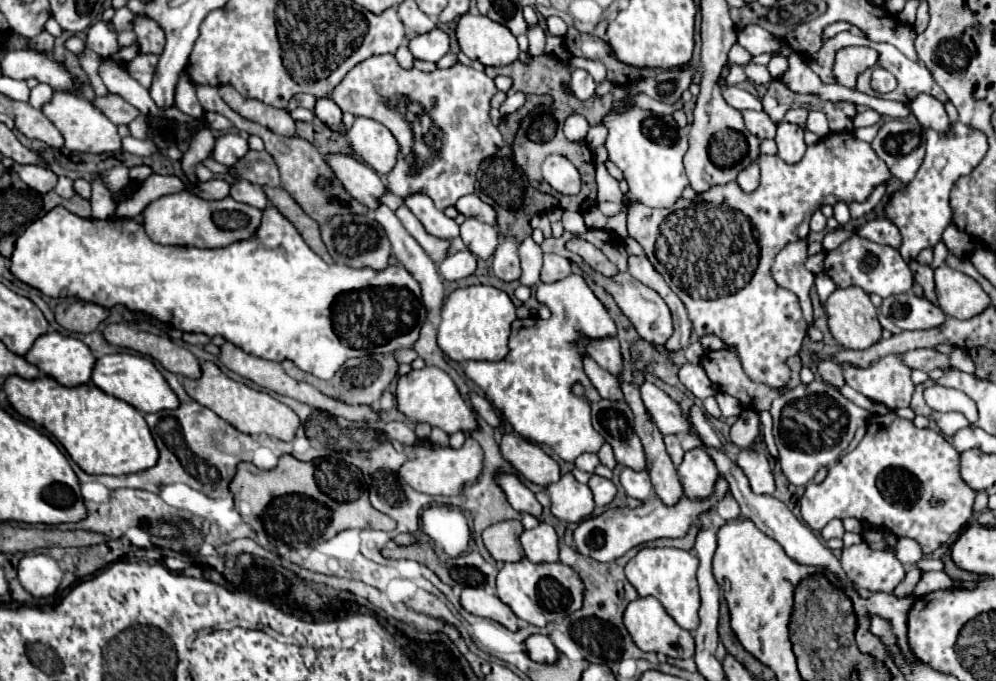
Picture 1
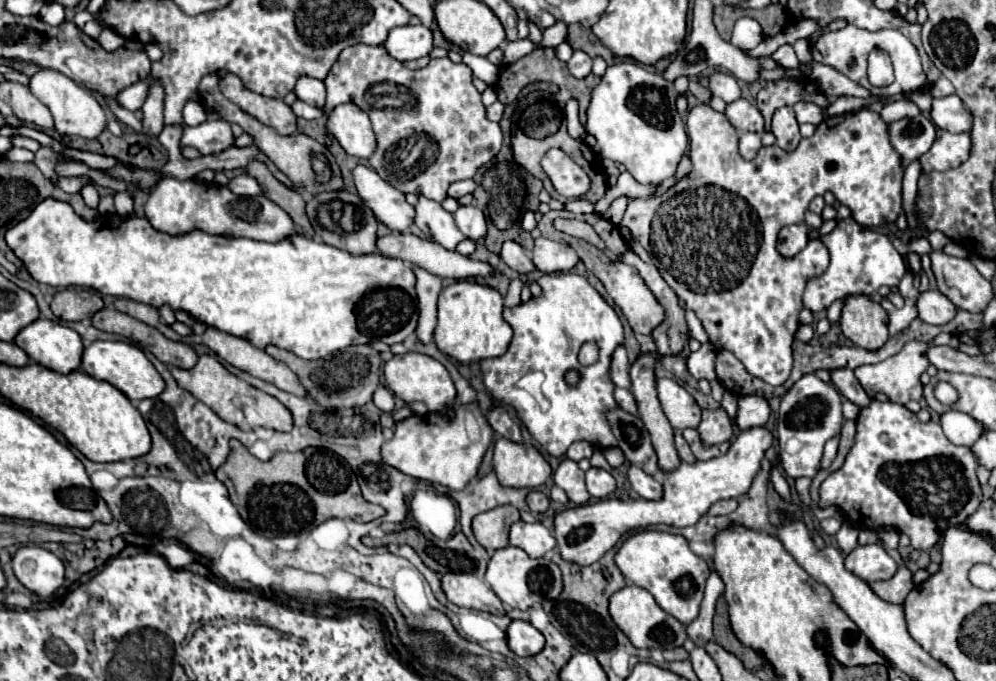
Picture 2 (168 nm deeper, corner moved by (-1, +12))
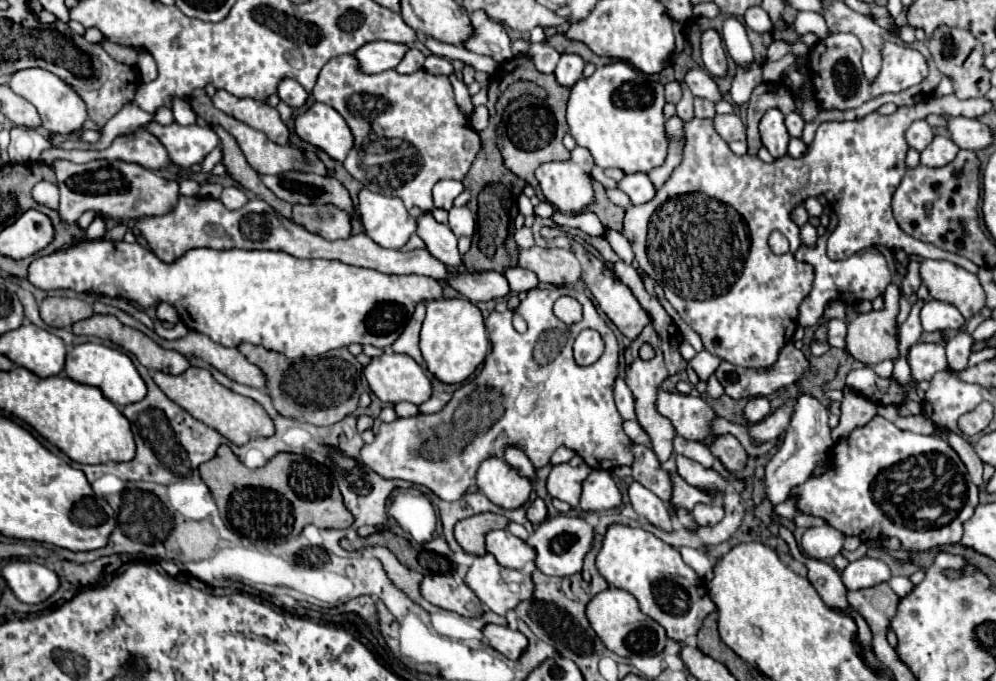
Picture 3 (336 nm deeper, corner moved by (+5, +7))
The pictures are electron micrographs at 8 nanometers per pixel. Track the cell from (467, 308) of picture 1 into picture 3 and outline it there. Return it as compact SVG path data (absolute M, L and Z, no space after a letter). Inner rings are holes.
M431 300L427 302L427 316L421 328L421 352L427 370L443 384L461 384L485 360L491 342L487 338L485 322L479 308L469 300Z

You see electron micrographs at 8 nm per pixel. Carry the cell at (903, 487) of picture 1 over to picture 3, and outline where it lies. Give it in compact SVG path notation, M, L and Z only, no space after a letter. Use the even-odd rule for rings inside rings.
M875 416L869 424L839 440L833 446L831 462L821 476L811 474L807 482L791 490L791 496L797 498L797 512L819 516L845 536L857 536L863 542L897 538L903 550L909 552L957 544L963 534L963 522L973 516L973 510L979 504L977 494L979 490L967 476L965 464L943 438L901 430L881 416Z

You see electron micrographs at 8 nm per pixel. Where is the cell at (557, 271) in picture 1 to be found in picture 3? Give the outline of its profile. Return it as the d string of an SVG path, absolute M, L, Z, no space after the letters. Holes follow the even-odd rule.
M521 248L519 250L519 266L535 272L541 284L553 286L569 286L575 284L581 276L579 262L571 250L561 248Z

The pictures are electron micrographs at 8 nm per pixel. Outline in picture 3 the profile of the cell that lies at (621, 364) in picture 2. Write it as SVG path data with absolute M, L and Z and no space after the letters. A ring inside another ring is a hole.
M617 378L615 382L615 404L625 420L635 420L635 408L633 408L633 396L623 378Z

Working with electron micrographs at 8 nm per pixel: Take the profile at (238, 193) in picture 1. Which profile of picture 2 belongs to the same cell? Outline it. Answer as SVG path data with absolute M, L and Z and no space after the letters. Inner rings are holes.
M247 173L233 177L227 187L229 187L235 195L243 195L243 197L253 197L253 195L263 193L261 187L259 187L259 183L257 183L251 175L247 175Z

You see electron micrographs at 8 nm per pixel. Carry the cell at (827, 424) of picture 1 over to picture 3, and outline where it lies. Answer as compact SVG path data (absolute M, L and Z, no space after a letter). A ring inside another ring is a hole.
M809 394L799 396L793 418L791 418L791 424L789 424L789 428L785 430L785 434L781 438L779 450L765 466L763 492L765 492L765 498L771 504L785 502L785 498L789 498L791 488L803 484L811 476L811 472L815 470L817 462L827 458L827 454L831 452L835 442L831 440L831 430L827 426L827 416L829 416L827 408L821 406L815 398L811 398Z

